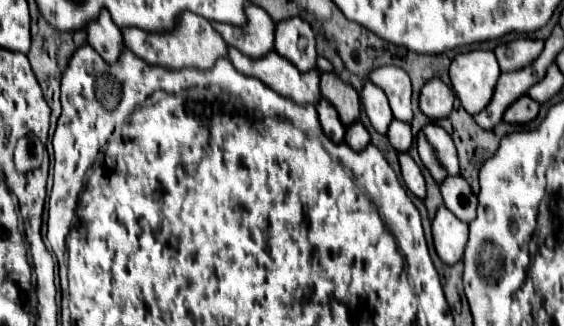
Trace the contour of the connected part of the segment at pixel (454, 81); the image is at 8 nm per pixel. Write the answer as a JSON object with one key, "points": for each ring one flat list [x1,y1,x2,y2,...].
{"points":[[473,50,453,58,449,68,451,86,455,86,461,106,471,116,489,104,499,74,501,70,491,50]]}

